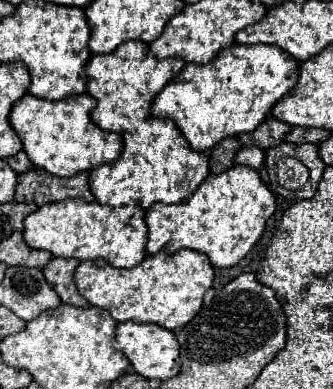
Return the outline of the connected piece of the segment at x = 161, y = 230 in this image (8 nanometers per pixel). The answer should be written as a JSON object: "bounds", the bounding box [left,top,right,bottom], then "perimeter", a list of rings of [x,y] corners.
{"bounds":[146,166,276,268],"perimeter":[[[232,166],[230,170],[214,176],[210,174],[206,182],[186,200],[180,204],[154,204],[152,208],[146,210],[146,224],[148,224],[148,244],[146,250],[148,254],[174,254],[182,248],[190,250],[200,250],[204,252],[212,266],[216,268],[232,268],[238,262],[242,262],[252,248],[258,244],[258,240],[264,234],[264,224],[266,220],[276,212],[276,196],[268,190],[268,186],[262,182],[260,174],[248,166]]]}

